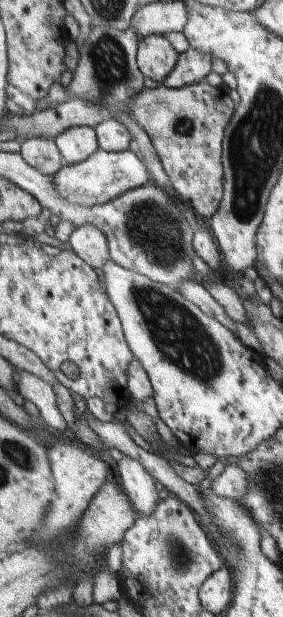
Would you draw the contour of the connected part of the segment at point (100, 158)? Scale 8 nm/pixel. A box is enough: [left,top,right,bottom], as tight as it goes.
[53,148,151,208]

